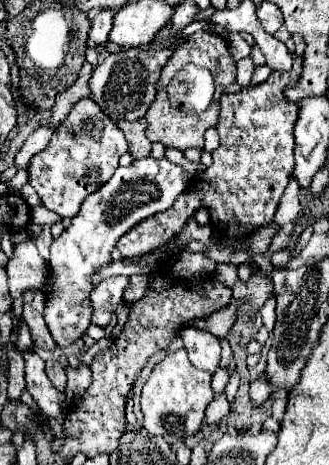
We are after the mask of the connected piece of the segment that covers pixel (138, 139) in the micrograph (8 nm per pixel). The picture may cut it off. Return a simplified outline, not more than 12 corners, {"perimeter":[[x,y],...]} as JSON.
{"perimeter":[[146,119],[120,121],[134,159],[150,155]]}

